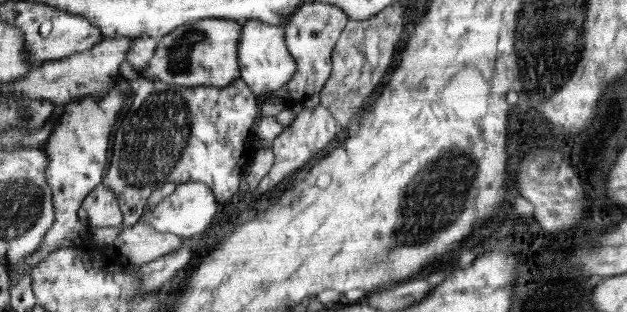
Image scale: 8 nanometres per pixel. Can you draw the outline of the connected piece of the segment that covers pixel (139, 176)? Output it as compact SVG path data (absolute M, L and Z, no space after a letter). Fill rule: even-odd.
M128 60L120 64L119 72L126 80L132 82L132 86L139 82L139 90L132 94L128 110L117 124L113 138L113 162L109 164L101 183L111 187L117 195L123 215L123 226L137 224L146 208L147 198L167 183L175 183L178 186L189 181L201 182L211 188L217 202L225 202L227 198L231 198L239 188L239 180L245 166L251 164L259 149L253 143L256 136L253 134L253 124L257 120L259 106L251 87L241 76L225 87L187 87L177 84L173 86L143 78Z

